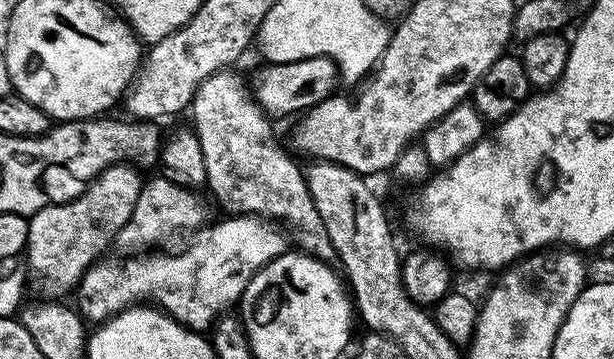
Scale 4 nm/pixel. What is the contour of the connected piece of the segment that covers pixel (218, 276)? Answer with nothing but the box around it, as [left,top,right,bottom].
[75,215,287,330]

